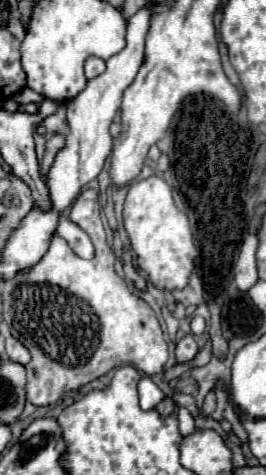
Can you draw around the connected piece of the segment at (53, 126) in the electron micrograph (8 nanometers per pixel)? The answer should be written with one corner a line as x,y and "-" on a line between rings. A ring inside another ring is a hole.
62,105
54,115
46,117
42,123
40,123
40,133
48,133
48,135
54,135
54,133
64,133
66,129
66,121
64,121
64,115
66,115
66,105

